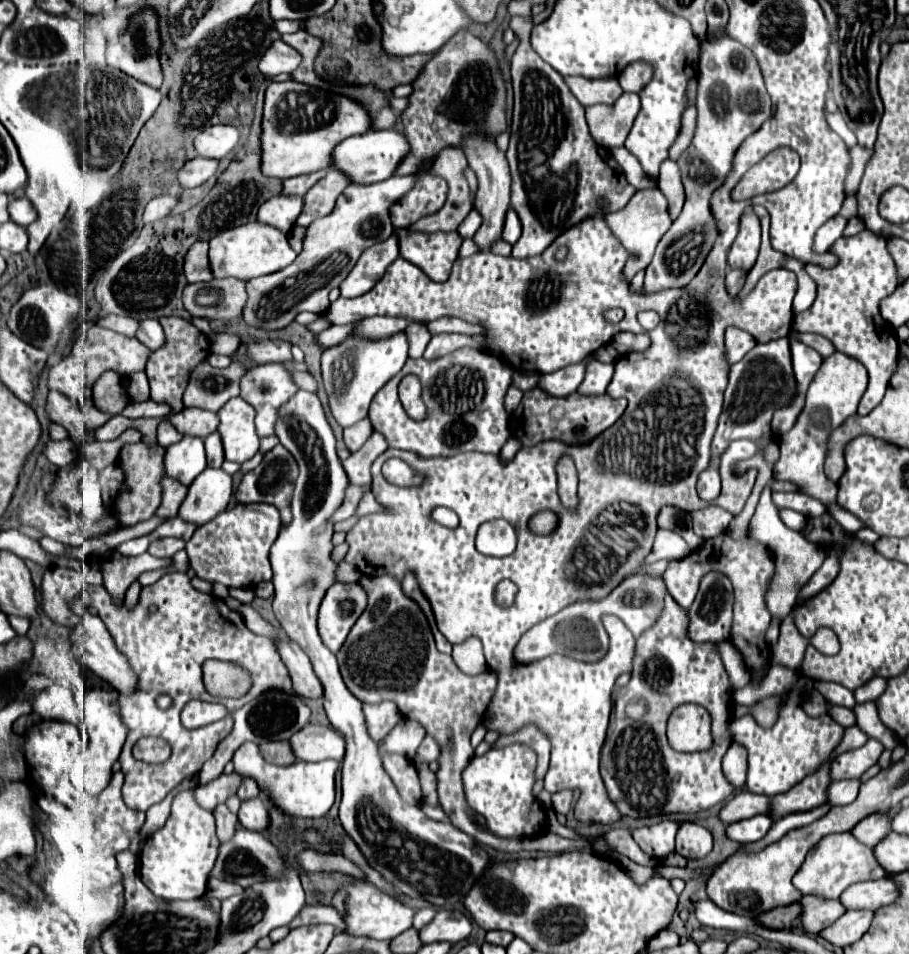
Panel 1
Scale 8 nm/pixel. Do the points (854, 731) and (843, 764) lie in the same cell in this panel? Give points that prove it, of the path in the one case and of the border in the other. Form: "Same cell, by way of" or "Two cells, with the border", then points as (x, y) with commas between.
Two cells, with the border (834, 755), (840, 755), (840, 753), (862, 747), (869, 738)

